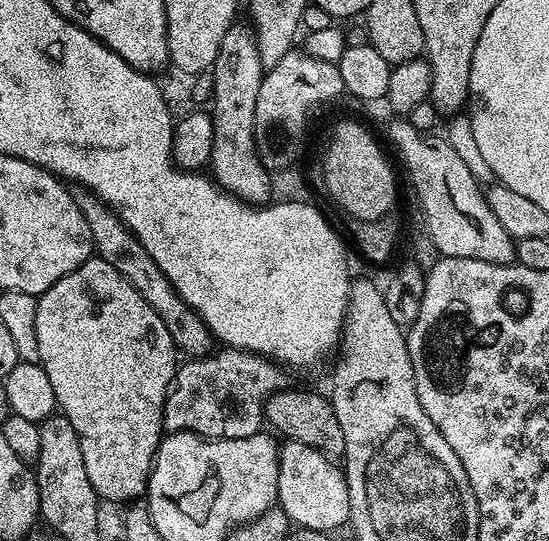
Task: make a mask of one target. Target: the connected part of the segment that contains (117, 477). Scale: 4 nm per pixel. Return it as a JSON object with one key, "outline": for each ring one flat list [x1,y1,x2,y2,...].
{"outline":[[98,255,91,256,85,263,81,263,81,267,57,279,53,287,38,294,37,300,39,302,37,307,38,364,43,366,45,375,49,375,49,383,53,386,58,412,67,417,69,423,73,423,73,431,77,431,77,443,81,443,81,455,85,458,85,471,89,475,89,483,93,491,104,502,127,501,126,503,131,503,142,498,147,491,147,480,151,474,151,465,155,462,159,442,165,436,163,408,167,402,167,392,171,390,171,385,175,382,177,350,169,335,169,327,165,327,161,315,157,315,157,311,153,311,153,307,149,307,149,303,141,299,141,291,137,291,137,287,133,287,133,283,129,283,129,279,125,279,125,275,121,275,121,271,113,267,113,263,109,263,104,257]]}

